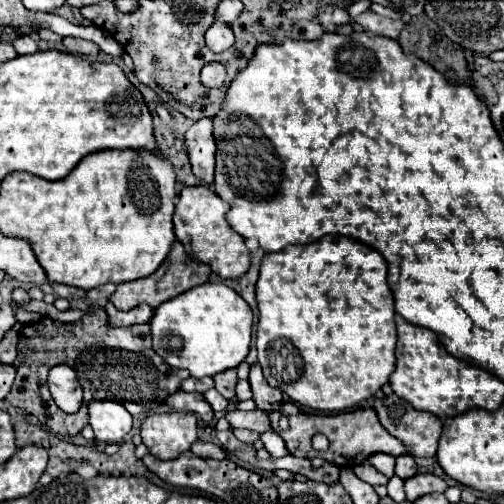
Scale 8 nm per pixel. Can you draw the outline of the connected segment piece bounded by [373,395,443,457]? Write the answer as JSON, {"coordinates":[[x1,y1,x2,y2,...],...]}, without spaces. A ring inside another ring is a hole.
{"coordinates":[[397,395,375,399,381,425,397,437,413,457,435,457,443,423,437,415,417,411]]}

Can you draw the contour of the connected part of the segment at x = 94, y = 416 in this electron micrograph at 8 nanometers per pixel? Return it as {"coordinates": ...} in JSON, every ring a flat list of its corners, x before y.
{"coordinates":[[89,401,87,411,97,441,119,443,131,431,131,413,115,401]]}

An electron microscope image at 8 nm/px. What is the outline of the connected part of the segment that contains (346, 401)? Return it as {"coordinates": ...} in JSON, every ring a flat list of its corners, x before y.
{"coordinates":[[327,235,297,249,267,253,257,281,257,351,267,383,299,407,315,411,345,411,375,397,395,371,395,309,387,281,385,257,343,235]]}

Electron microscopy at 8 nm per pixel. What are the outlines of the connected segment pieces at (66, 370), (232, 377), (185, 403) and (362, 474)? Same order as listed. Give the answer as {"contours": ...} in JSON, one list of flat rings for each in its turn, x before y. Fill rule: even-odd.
{"contours":[[[57,365,55,369,51,369,47,385,59,409,63,409,65,413,75,413,79,409,83,401,83,389,69,365]],[[227,369,219,375,213,377,215,381,215,389,225,397,225,399,233,399,235,397,235,383,237,383,237,373,235,369]],[[185,391,173,393,171,397,167,397,165,405,169,409,175,409,175,411,197,413,203,417,203,421,211,421,211,417,213,417,213,409,209,407,209,403,199,393,185,393]],[[363,461,363,465,357,465,355,469,353,469,353,473,359,477,359,479,363,479,365,483,369,483,369,485,387,485,387,477,383,475,383,473,379,473,369,461]]]}

